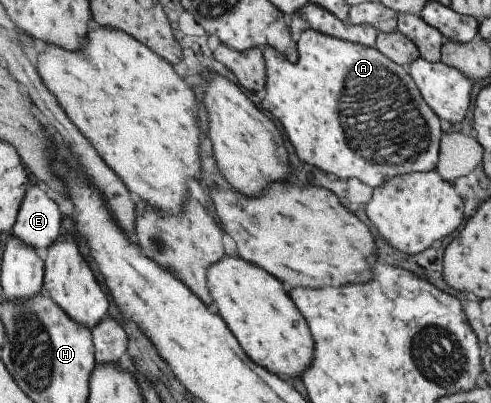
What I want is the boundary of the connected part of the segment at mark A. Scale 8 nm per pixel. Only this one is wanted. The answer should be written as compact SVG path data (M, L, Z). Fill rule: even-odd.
M316 29L305 30L303 33L300 33L300 39L297 44L298 59L295 63L291 63L274 47L265 46L265 49L263 49L262 52L266 65L266 82L264 87L267 93L262 101L262 105L265 111L271 113L271 115L283 125L283 129L285 129L285 133L287 133L287 137L289 137L289 141L293 144L296 154L301 161L310 165L317 165L317 167L321 167L325 173L333 173L333 175L341 177L341 180L349 178L360 179L364 184L372 188L379 187L383 185L387 179L398 175L411 172L428 172L436 169L440 150L440 137L442 136L441 126L439 125L440 117L423 99L417 84L413 81L411 75L409 75L407 67L391 61L391 59L385 57L377 48L339 39L321 33Z

